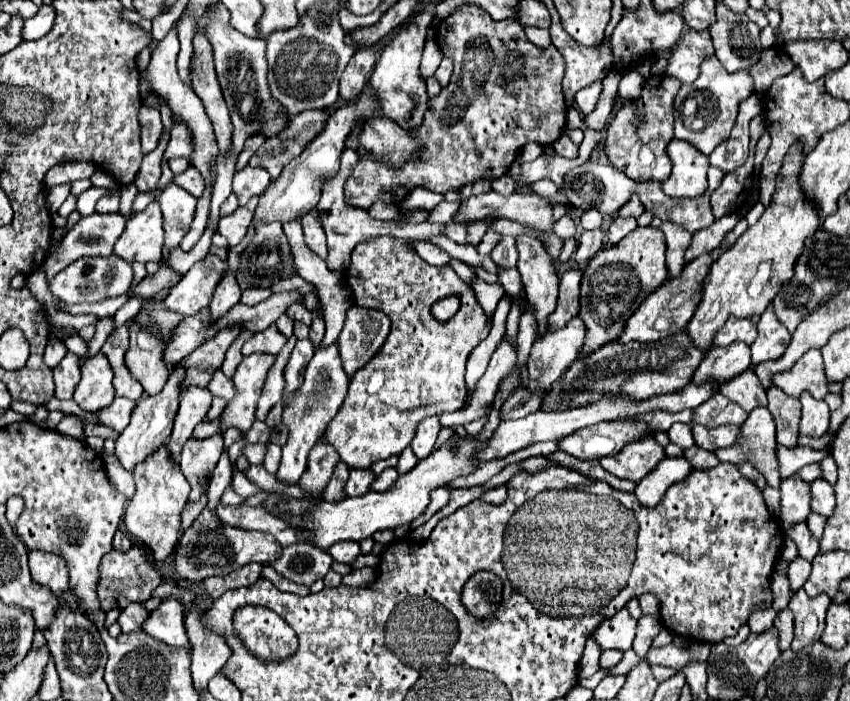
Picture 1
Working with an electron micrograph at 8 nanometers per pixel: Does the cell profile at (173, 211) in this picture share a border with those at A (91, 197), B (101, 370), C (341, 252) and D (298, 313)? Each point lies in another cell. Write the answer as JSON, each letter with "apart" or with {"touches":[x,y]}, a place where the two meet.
{"A":"apart","B":"apart","C":"apart","D":"apart"}

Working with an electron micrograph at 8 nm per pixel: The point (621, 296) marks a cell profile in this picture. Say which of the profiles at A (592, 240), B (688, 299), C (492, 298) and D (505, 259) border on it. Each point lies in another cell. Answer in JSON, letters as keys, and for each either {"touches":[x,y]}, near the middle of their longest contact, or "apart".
{"A":{"touches":[594,254]},"B":{"touches":[638,306]},"C":"apart","D":"apart"}

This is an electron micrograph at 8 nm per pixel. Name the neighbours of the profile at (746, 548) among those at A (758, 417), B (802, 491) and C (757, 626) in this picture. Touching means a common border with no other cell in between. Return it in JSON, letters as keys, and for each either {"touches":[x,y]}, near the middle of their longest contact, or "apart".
{"A":{"touches":[730,462]},"B":{"touches":[780,524]},"C":{"touches":[754,610]}}

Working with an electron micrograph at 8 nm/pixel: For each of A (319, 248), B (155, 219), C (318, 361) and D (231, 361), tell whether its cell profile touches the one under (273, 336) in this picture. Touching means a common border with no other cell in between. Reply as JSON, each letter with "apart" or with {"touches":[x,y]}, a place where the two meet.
{"A":"apart","B":"apart","C":"apart","D":{"touches":[245,342]}}

